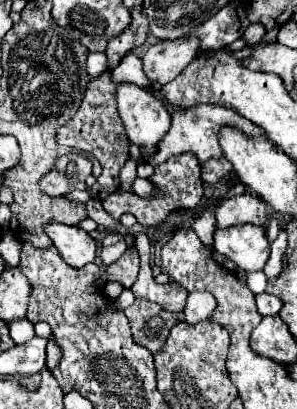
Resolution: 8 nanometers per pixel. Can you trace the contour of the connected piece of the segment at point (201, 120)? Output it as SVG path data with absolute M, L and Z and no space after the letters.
M201 105L201 107L187 107L187 109L175 109L171 113L171 127L169 127L169 133L165 135L165 139L161 139L161 143L157 143L157 151L149 153L145 151L145 147L139 147L141 149L141 155L143 159L157 167L159 163L163 163L165 159L169 159L171 155L179 155L179 153L193 153L199 163L205 163L207 159L213 159L213 157L221 157L223 151L219 147L219 141L217 141L217 135L219 135L219 129L221 125L233 125L233 127L241 127L245 133L249 135L263 135L263 129L259 129L257 125L253 125L251 121L243 119L241 115L237 115L233 109L227 109L227 107L221 107L221 105Z

